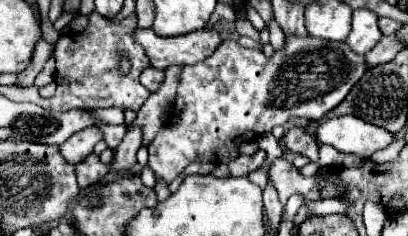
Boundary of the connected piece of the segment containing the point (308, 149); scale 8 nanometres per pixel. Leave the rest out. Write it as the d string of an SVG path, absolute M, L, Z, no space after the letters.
M294 120L292 128L284 134L284 146L290 152L308 156L312 162L318 162L318 142L316 142L316 138L310 138L306 124L302 124L298 120Z

